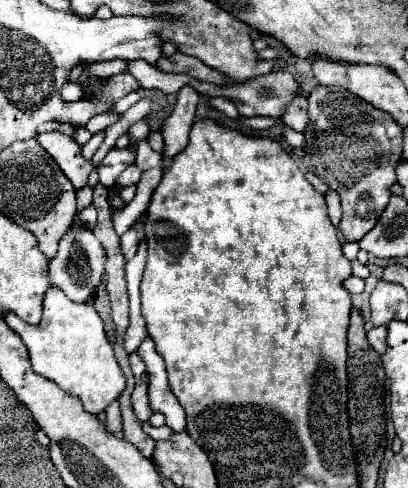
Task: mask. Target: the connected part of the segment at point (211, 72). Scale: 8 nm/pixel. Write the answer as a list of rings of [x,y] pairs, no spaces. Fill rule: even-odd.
[[[175,53],[175,57],[171,57],[171,59],[161,57],[157,67],[161,71],[167,71],[167,73],[187,73],[187,75],[199,79],[199,81],[209,81],[209,83],[217,83],[217,85],[227,83],[227,75],[223,75],[217,69],[207,67],[197,57],[189,57],[189,55],[183,55],[183,53]]]

